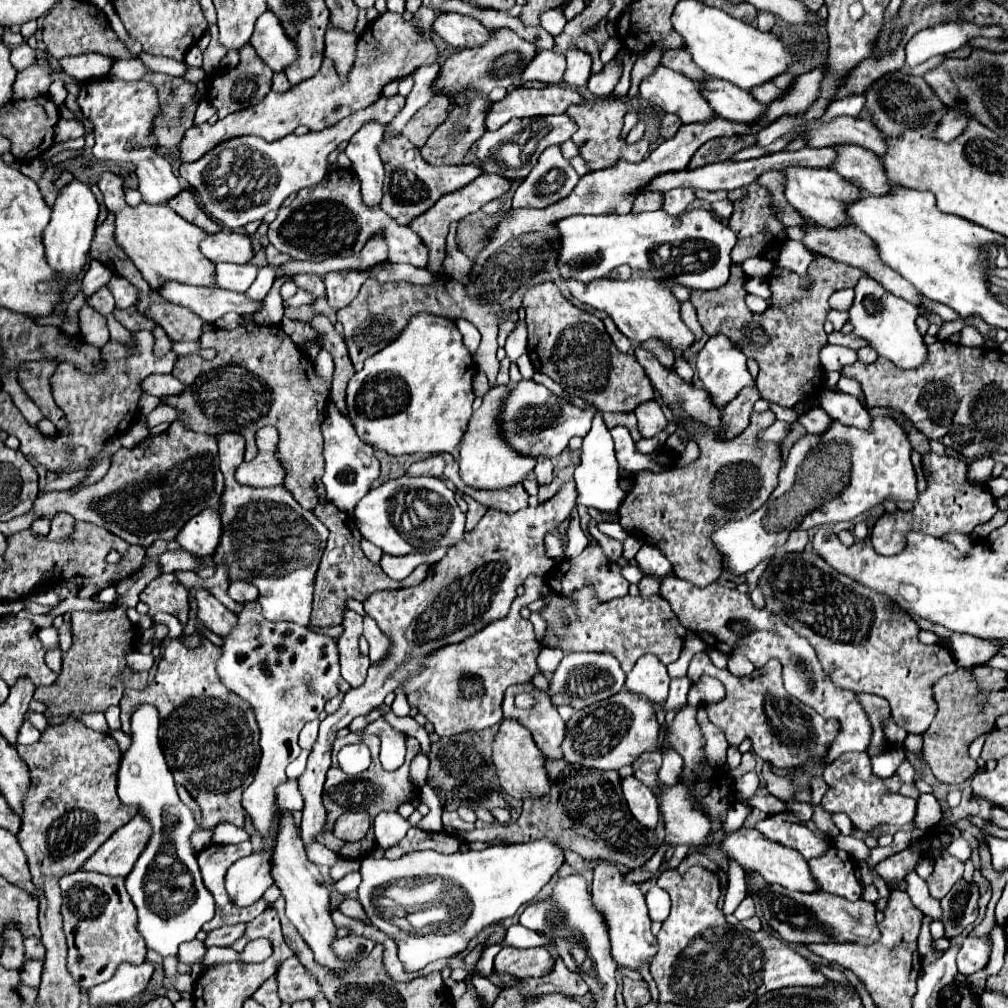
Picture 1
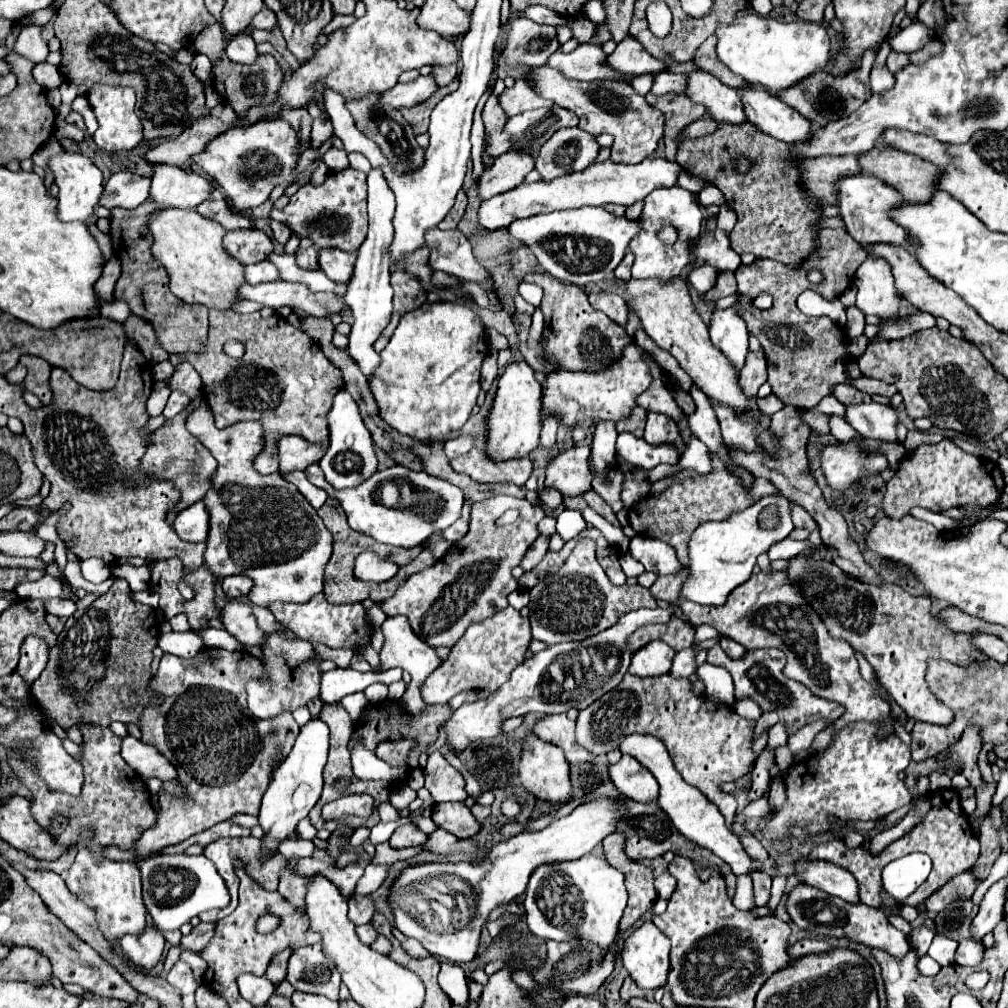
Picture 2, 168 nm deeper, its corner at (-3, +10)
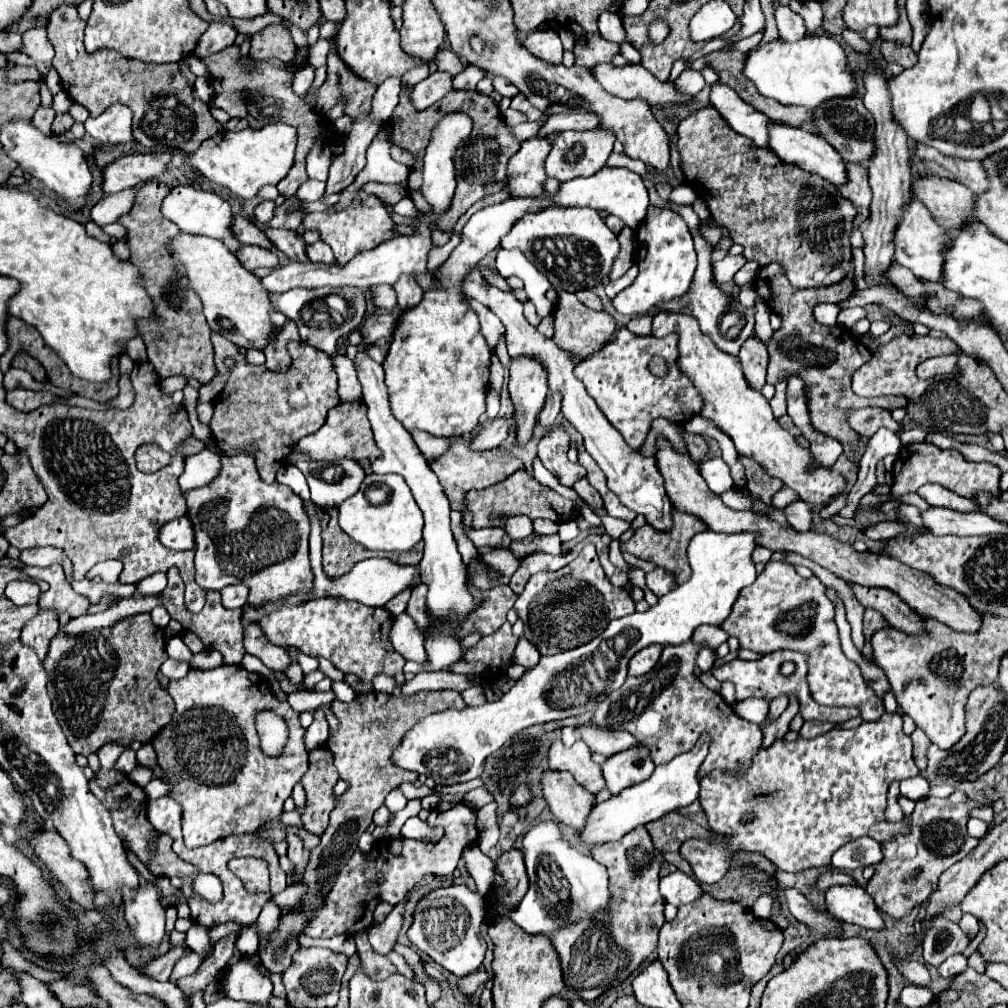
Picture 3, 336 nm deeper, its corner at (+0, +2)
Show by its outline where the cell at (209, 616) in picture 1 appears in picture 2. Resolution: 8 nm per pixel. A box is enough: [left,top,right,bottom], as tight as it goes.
[221,600,261,646]

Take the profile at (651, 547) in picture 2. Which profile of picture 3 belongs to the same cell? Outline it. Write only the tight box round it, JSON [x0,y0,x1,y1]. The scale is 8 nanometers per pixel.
[646,568,676,596]

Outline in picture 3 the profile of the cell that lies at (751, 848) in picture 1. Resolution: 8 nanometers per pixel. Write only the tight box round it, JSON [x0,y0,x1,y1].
[826,886,884,930]

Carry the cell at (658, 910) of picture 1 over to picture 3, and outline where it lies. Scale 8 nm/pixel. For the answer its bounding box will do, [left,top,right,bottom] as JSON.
[660,870,704,906]

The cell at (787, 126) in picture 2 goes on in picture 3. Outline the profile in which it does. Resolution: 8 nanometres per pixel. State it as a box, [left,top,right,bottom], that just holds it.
[770,124,848,186]

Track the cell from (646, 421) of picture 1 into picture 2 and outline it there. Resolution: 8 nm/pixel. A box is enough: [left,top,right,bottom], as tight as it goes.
[645,412,683,452]

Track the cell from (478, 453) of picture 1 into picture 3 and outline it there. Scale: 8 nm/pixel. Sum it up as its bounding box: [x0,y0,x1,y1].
[510,356,548,444]

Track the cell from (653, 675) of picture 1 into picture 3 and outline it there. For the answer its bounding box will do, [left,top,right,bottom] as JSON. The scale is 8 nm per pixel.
[628,646,662,676]

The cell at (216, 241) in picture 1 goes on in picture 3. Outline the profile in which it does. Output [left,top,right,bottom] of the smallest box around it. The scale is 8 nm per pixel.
[238,246,278,270]

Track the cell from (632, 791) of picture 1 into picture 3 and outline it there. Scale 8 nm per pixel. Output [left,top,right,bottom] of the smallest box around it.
[602,746,654,796]

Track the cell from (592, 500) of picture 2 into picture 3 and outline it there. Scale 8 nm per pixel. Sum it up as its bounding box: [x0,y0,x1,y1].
[572,478,602,508]

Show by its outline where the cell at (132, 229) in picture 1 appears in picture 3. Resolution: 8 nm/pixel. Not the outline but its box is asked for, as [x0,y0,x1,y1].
[170,234,276,350]

